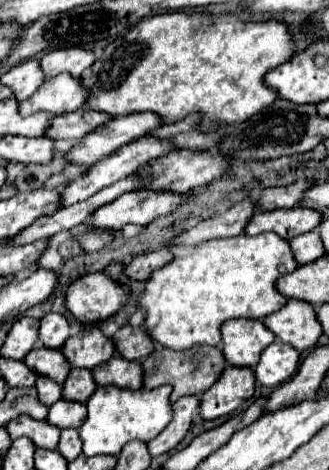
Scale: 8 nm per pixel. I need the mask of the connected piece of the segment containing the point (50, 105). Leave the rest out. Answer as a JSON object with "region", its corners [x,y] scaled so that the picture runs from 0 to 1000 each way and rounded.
{"region":[[[201,155],[182,164],[158,164],[122,181],[122,189],[61,215],[55,236],[67,249],[116,240],[116,236],[146,236],[152,245],[195,245],[243,232],[255,223],[255,189],[243,189],[243,168],[219,172]]]}

